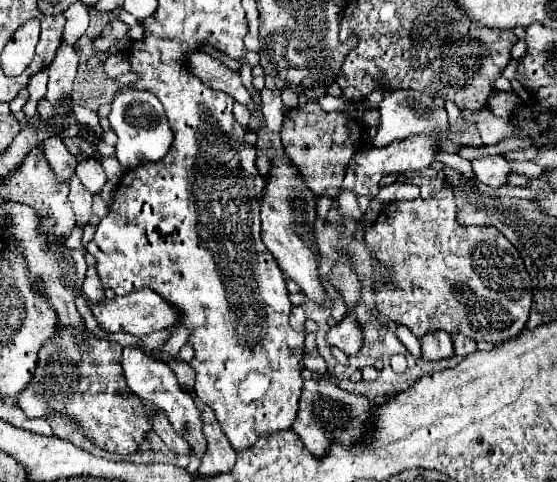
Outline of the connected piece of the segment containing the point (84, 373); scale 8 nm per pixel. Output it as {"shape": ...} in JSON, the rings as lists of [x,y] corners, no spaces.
{"shape":[[[59,330],[49,342],[43,344],[43,350],[39,352],[39,364],[33,382],[17,396],[19,408],[25,412],[27,418],[47,418],[49,412],[63,412],[73,420],[79,422],[84,434],[87,434],[97,446],[109,452],[117,454],[129,454],[135,452],[143,440],[143,436],[151,430],[147,422],[147,414],[151,412],[149,406],[143,404],[143,400],[125,384],[123,370],[121,370],[121,346],[109,340],[97,340],[91,334],[87,334],[87,340],[83,346],[77,344],[73,334],[69,330]]]}

